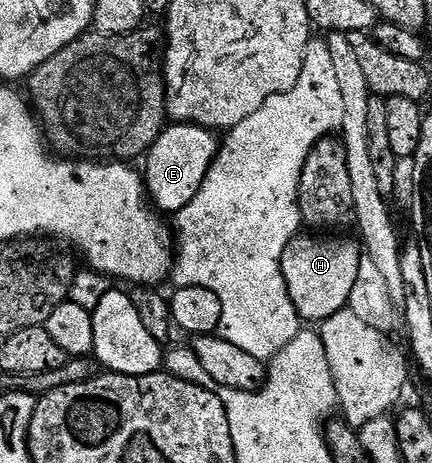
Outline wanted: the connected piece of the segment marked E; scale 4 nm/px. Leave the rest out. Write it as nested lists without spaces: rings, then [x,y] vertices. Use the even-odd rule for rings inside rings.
[[[190,122],[165,125],[146,155],[146,194],[151,205],[161,215],[168,216],[174,216],[179,210],[186,208],[186,204],[190,204],[190,200],[198,196],[208,169],[216,158],[217,149],[217,135],[205,126],[194,126]]]

